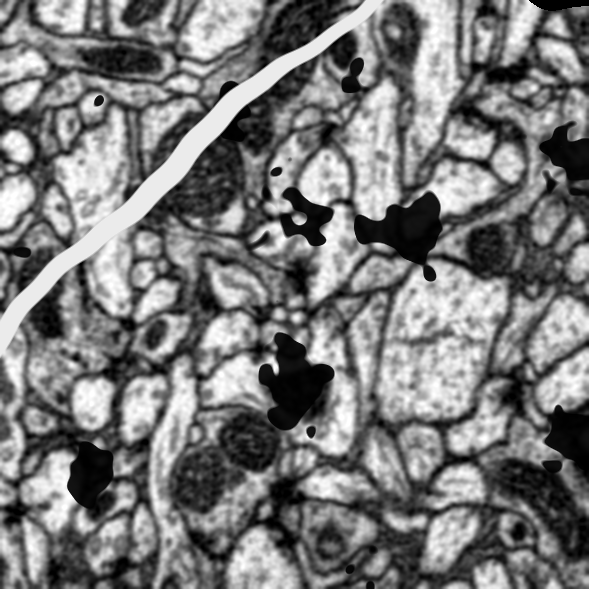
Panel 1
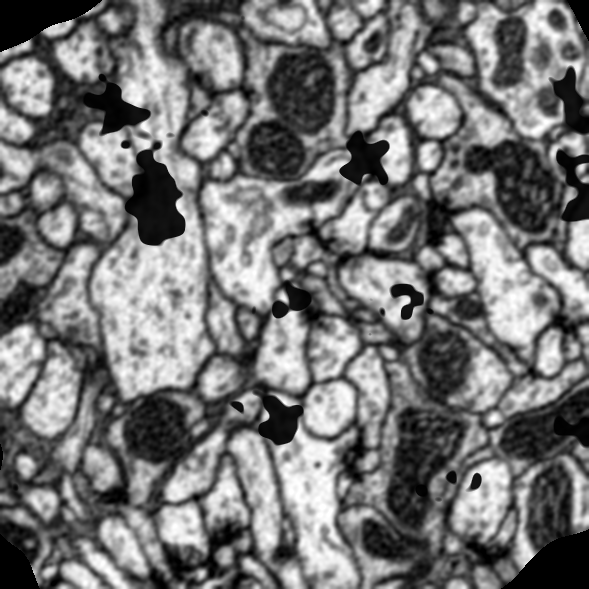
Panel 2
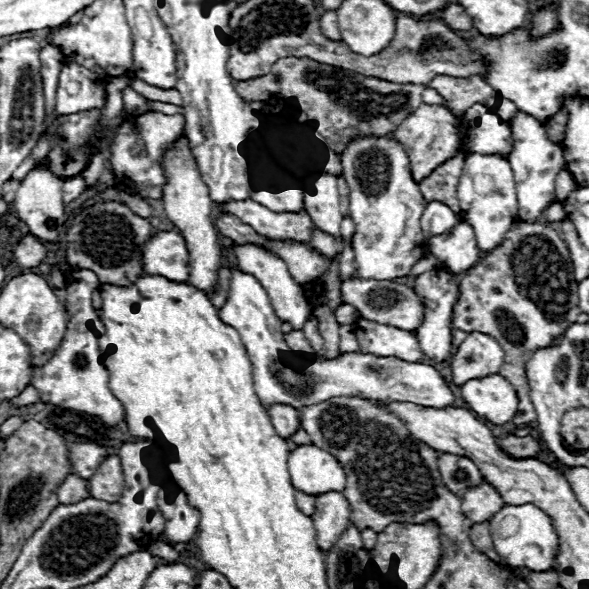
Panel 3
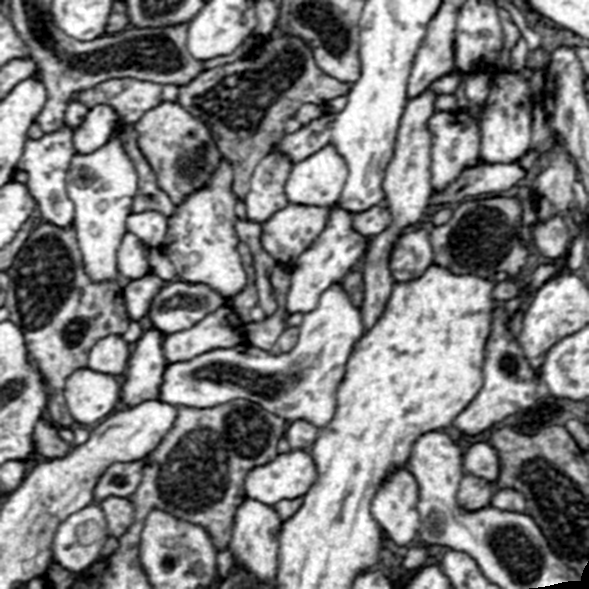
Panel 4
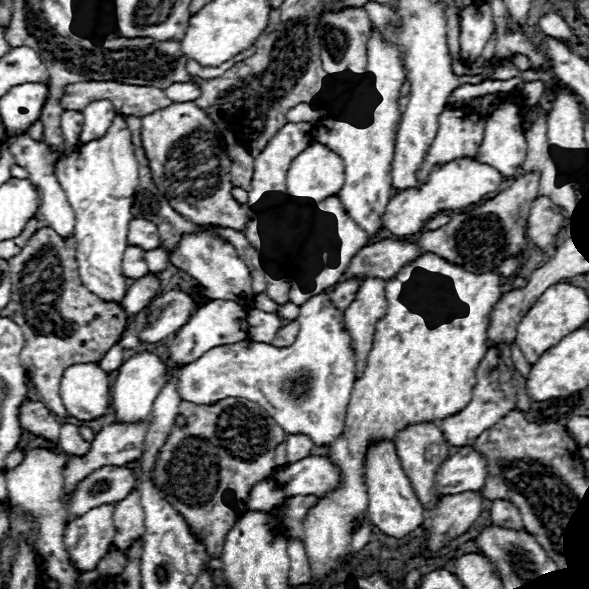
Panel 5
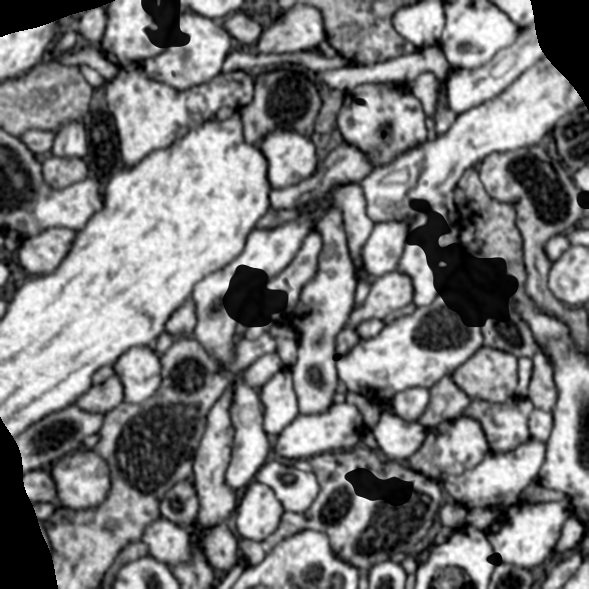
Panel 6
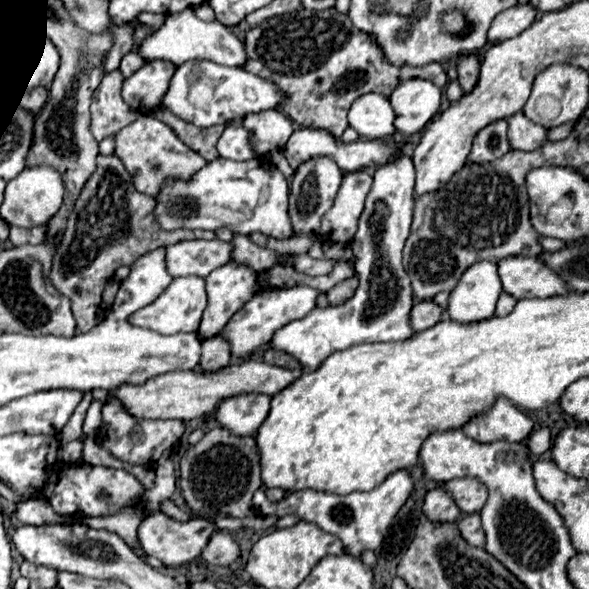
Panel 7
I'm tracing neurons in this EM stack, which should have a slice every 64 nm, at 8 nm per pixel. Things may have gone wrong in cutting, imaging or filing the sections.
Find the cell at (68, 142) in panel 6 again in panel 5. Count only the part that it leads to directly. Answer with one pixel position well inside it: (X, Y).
(465, 471)

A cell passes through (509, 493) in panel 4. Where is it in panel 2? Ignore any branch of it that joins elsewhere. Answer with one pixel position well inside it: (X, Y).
(12, 202)

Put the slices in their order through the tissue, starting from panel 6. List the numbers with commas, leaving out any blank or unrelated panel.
6, 3, 7, 4, 2, 5, 1

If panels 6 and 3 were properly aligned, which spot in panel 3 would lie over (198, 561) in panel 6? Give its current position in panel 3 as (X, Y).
(516, 470)

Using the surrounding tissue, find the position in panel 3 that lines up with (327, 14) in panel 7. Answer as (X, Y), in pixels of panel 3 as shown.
(576, 302)

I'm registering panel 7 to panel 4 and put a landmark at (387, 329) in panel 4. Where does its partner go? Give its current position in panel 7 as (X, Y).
(319, 390)

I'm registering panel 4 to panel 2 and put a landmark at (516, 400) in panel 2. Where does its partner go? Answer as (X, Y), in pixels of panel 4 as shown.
(147, 99)

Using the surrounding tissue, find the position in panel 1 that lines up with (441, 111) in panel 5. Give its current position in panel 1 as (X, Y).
(447, 117)

